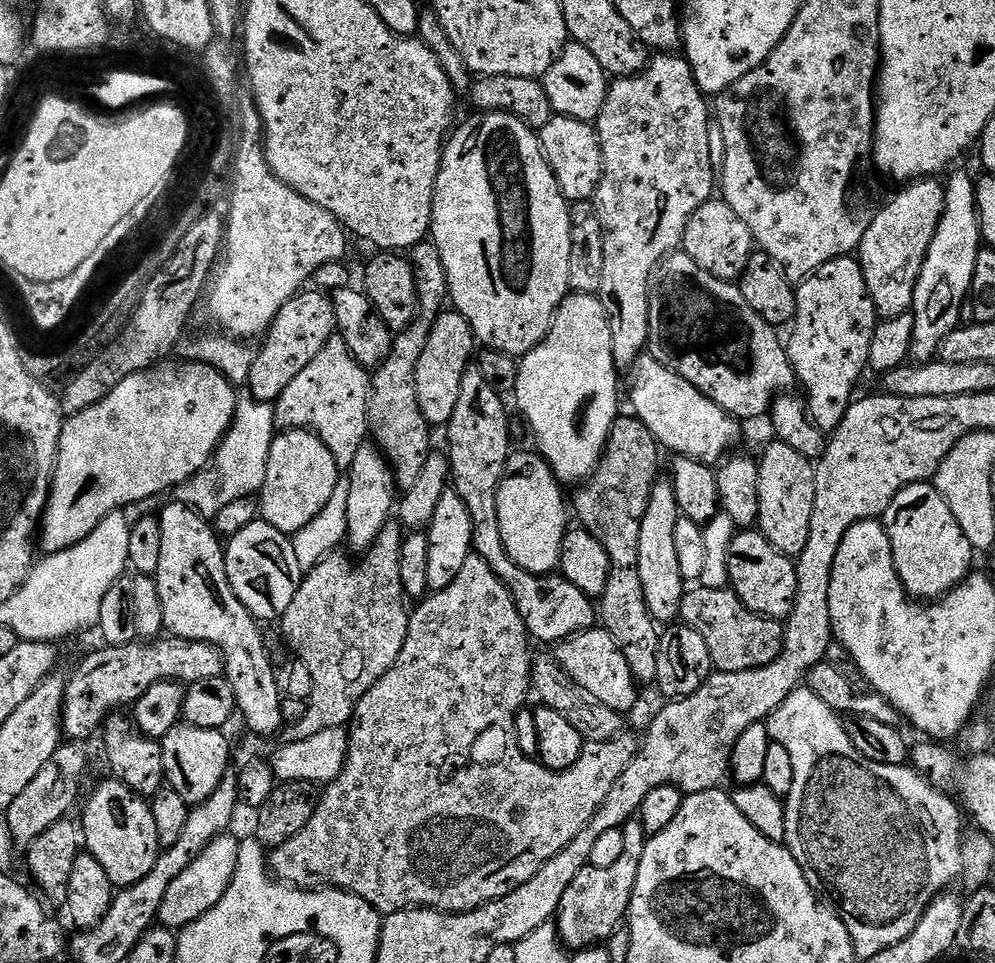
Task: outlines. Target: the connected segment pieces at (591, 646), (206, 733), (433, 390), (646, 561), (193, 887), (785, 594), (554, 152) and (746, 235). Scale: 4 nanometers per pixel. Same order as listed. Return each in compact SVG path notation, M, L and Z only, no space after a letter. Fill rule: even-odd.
M603 627L590 628L586 632L579 632L569 640L562 640L554 648L554 659L582 690L590 690L598 702L610 706L610 710L621 714L629 714L636 708L640 700L641 689L638 687L630 662L626 662L626 654L618 650L618 642Z
M181 722L174 725L170 734L164 736L162 758L167 787L178 790L189 806L206 802L206 798L218 790L222 778L230 770L228 759L232 756L232 748L224 735L218 728L203 728Z
M455 310L442 311L430 330L429 340L417 366L418 402L422 414L432 426L447 426L450 422L454 406L458 406L458 394L462 394L462 374L466 374L473 363L477 348L476 335L464 315Z
M657 479L650 496L650 506L642 516L642 534L638 537L638 574L642 578L642 594L646 594L646 606L660 626L671 625L679 617L680 603L686 591L674 543L674 530L678 530L681 519L671 479Z
M225 834L214 838L174 882L170 882L170 890L166 890L166 898L160 907L158 917L159 923L165 928L179 930L187 926L190 922L198 922L202 914L206 914L226 894L226 890L232 881L232 875L236 868L241 867L242 854L240 854L240 844L232 837L232 834Z
M740 530L730 544L728 583L738 599L759 616L787 621L798 594L798 574L793 557L782 554L758 530Z
M553 115L552 120L539 129L538 135L546 162L552 167L565 198L570 202L591 201L604 173L604 159L595 127L586 120Z
M713 198L694 210L686 226L682 250L687 256L694 258L694 262L698 262L702 270L714 274L714 278L736 282L750 262L754 241L746 222L742 222L742 218L738 218L738 214L730 210L728 203L722 198Z

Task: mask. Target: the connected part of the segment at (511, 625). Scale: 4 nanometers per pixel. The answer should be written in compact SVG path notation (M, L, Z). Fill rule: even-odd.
M471 555L466 558L462 570L458 570L454 582L441 592L432 592L415 605L408 618L408 633L402 646L402 654L398 654L398 662L358 702L356 712L352 715L348 728L348 757L338 778L327 785L320 793L318 810L314 810L314 818L306 822L302 834L294 834L290 842L282 842L282 846L271 849L270 868L277 880L293 888L311 890L314 888L341 888L344 892L358 894L370 906L374 906L381 914L406 910L407 908L437 908L439 912L469 912L475 908L486 906L498 898L506 898L518 886L530 882L554 854L561 852L594 818L594 814L606 802L606 794L622 778L626 766L634 762L641 741L629 734L615 736L606 742L587 741L574 766L570 770L555 772L539 759L522 754L522 746L518 746L516 737L516 713L525 711L528 692L533 691L532 666L534 656L528 653L530 637L524 624L522 614L512 597L512 591L490 570L486 558Z

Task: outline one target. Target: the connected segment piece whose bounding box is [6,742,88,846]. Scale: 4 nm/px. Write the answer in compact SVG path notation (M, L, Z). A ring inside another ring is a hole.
M64 742L61 743L60 749L42 766L42 770L34 777L34 782L10 802L6 810L6 819L8 829L12 835L13 841L17 845L27 846L38 838L38 834L46 834L54 822L65 819L68 812L76 804L76 799L80 796L80 787L84 784L84 775L88 772L88 752L83 743Z

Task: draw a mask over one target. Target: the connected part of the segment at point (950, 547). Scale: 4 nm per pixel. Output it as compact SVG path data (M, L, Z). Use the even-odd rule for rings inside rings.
M921 482L903 488L890 502L885 510L882 523L890 538L890 546L894 554L894 564L900 575L900 581L908 595L920 602L935 602L941 596L957 588L973 571L972 556L974 550L970 542L966 542L966 534L962 534L962 526L958 526L958 518L950 514L950 506L946 506L946 498L936 489L935 483Z

